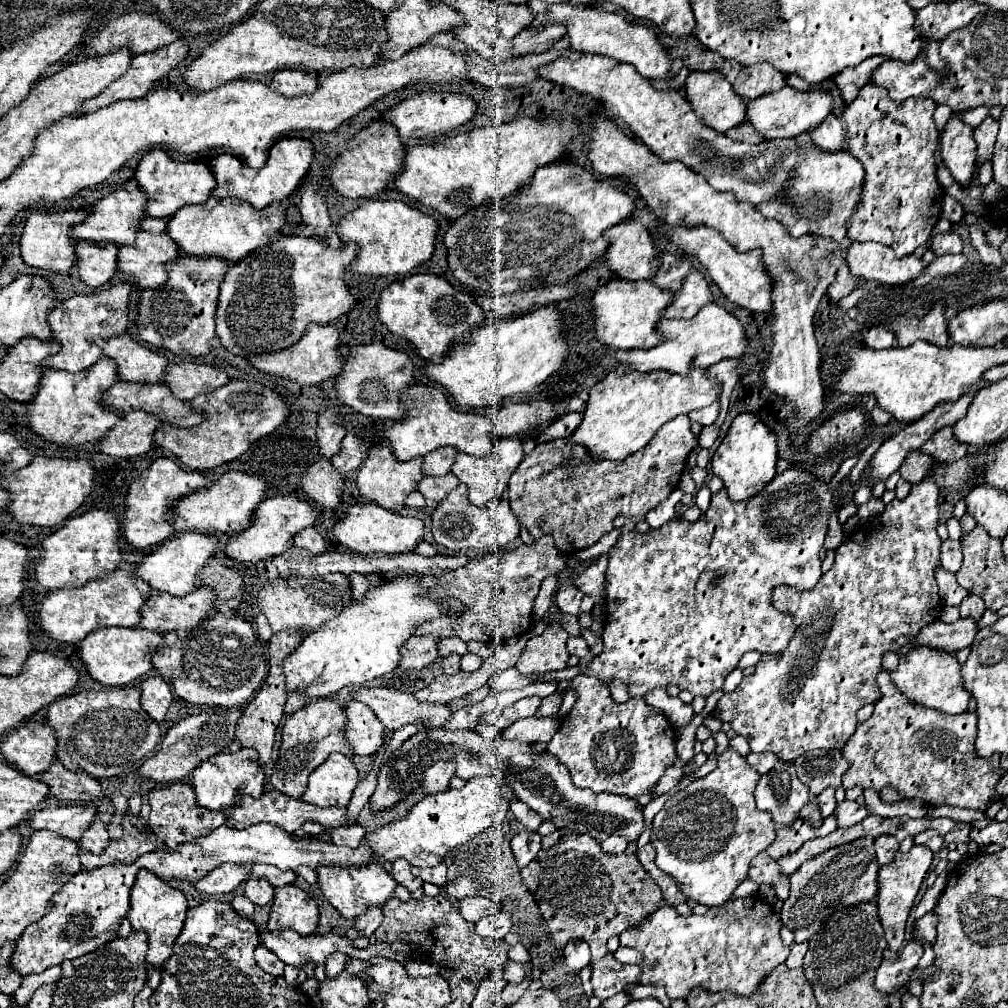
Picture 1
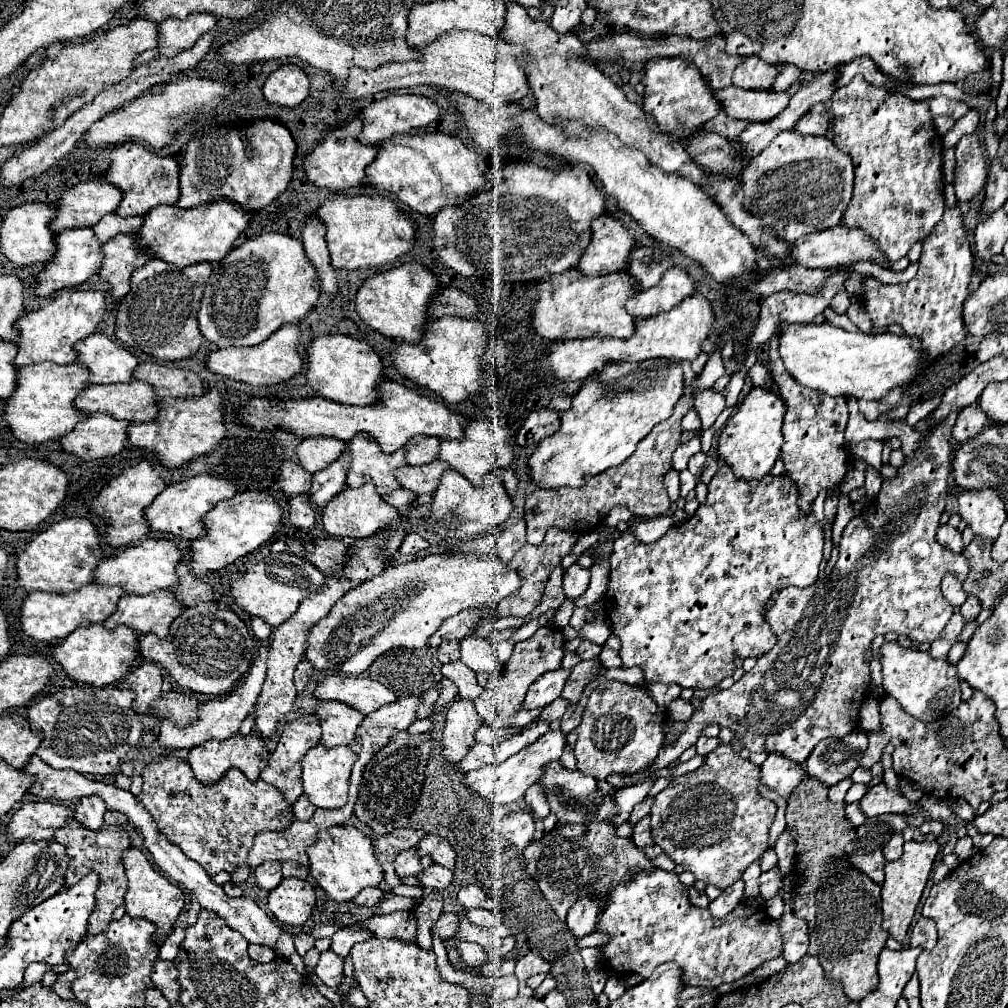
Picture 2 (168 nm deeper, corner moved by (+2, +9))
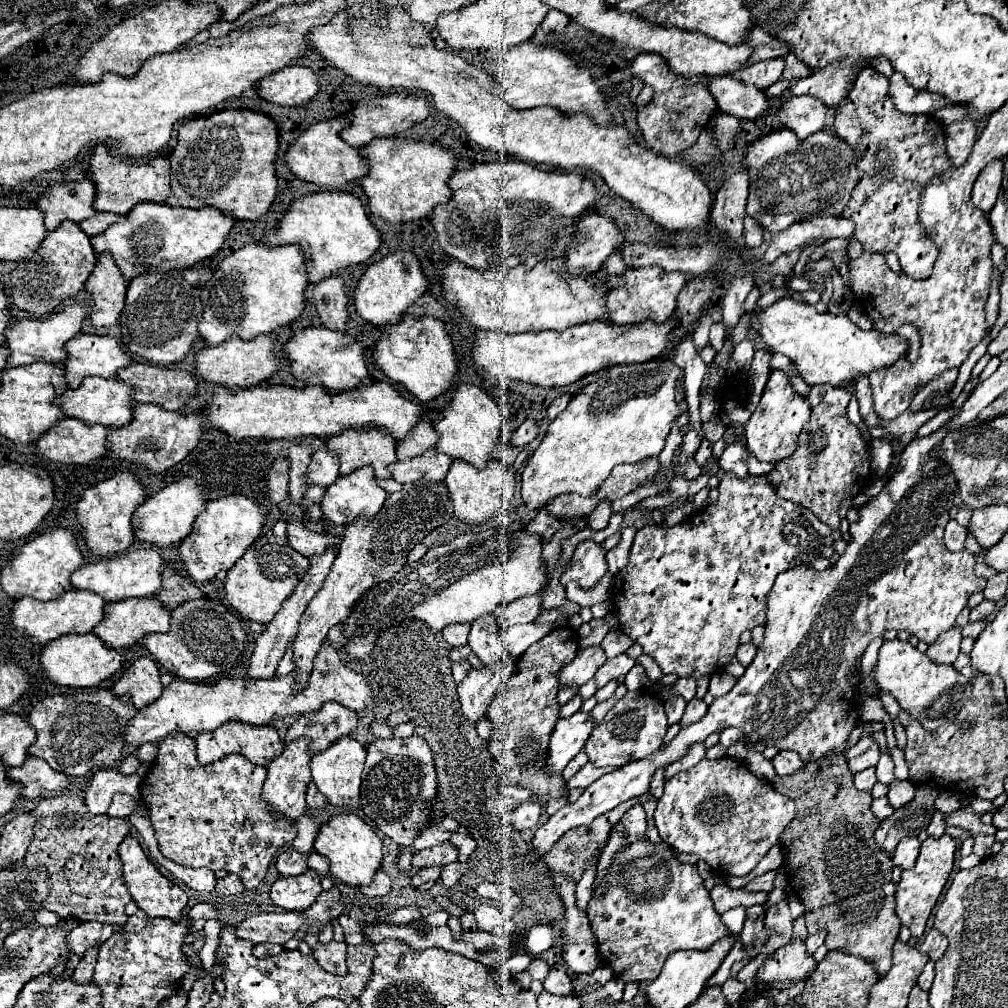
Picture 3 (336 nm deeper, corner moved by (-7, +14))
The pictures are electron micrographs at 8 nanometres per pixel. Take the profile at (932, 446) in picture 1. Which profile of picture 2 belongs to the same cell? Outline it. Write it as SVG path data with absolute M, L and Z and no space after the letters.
M971 404L967 408L961 410L957 422L955 422L955 430L953 430L953 438L963 444L969 438L973 438L975 434L979 434L985 426L987 426L989 418L987 414L983 414L983 410L977 408L977 404Z

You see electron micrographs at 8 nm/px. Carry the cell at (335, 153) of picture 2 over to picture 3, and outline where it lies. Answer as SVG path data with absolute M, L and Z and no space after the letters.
M346 119L320 121L312 127L308 127L286 153L288 167L294 171L294 175L302 181L324 185L330 189L340 189L344 183L352 183L352 181L358 181L360 177L364 177L370 169L368 159L360 153L360 149L350 147L348 143L342 141L340 131L346 127L348 127Z

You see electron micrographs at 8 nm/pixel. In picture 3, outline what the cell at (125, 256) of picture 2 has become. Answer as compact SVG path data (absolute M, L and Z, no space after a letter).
M102 253L90 273L84 289L92 297L92 309L88 313L94 327L108 327L120 319L126 303L128 283L120 267L114 265L110 253Z

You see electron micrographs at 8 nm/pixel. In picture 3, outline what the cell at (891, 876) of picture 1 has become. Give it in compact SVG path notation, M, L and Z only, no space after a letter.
M942 835L940 839L928 837L926 841L922 841L916 865L912 869L902 871L902 877L896 885L896 915L902 921L902 925L912 931L912 937L920 937L926 929L928 915L932 913L932 907L936 905L942 887L952 871L954 851L956 851L956 841L950 835Z

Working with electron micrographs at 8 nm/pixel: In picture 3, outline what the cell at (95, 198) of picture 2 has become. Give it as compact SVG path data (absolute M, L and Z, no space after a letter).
M90 179L56 185L38 201L38 209L44 213L48 231L54 231L64 219L80 223L96 215L94 209L96 185Z

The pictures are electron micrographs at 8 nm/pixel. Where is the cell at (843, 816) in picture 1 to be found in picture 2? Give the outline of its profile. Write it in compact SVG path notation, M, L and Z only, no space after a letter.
M881 782L869 790L869 794L861 800L861 808L867 816L879 816L887 812L897 814L911 814L911 816L923 816L923 820L933 820L917 802L909 802L903 792L899 790L887 790L887 786Z

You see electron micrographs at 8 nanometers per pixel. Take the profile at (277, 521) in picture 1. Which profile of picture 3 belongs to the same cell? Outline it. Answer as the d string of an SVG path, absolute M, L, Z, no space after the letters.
M228 495L206 503L204 511L196 517L192 533L182 541L178 553L188 573L196 581L210 581L220 571L228 571L246 549L258 539L260 529L266 525L268 513L264 507L246 495Z

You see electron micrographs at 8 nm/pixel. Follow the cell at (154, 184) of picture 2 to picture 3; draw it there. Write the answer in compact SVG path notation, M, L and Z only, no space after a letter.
M98 145L90 159L92 181L96 183L98 195L94 201L96 211L110 211L116 215L128 215L136 203L154 201L164 203L170 191L170 161L168 157L154 157L144 163L144 159L134 159L130 155L118 153L108 145Z

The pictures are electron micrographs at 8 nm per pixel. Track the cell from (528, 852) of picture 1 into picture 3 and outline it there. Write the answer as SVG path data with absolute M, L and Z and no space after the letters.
M524 801L512 813L514 815L514 819L512 819L514 829L518 829L518 831L530 831L530 829L534 829L538 825L538 821L540 821L542 811L544 811L544 807L540 803L536 803L536 801Z

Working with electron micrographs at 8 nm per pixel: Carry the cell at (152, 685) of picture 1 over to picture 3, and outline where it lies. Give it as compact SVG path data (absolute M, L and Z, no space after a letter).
M138 657L132 661L130 667L126 667L120 673L120 679L112 685L112 691L116 695L130 693L132 701L138 709L150 705L160 697L162 693L162 681L160 681L160 669L158 663L150 657Z

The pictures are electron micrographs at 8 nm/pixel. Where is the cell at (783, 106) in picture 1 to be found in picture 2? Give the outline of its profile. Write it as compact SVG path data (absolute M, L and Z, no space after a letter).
M729 86L717 90L715 100L725 108L729 118L767 122L787 108L789 94L773 90L739 90L737 86Z

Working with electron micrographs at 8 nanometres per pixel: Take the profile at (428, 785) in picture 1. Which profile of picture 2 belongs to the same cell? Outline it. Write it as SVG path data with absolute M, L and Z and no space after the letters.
M457 698L447 710L447 722L443 732L443 756L457 764L465 758L469 748L475 744L475 730L481 726L481 718L471 700Z

